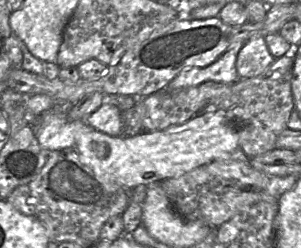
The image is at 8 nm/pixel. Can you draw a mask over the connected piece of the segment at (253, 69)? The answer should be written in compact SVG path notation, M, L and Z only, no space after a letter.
M255 37L246 41L241 47L236 70L239 78L263 76L264 71L273 62L274 56L269 52L264 37Z

